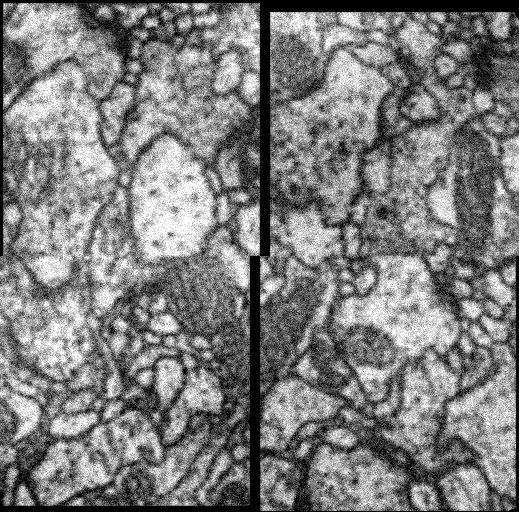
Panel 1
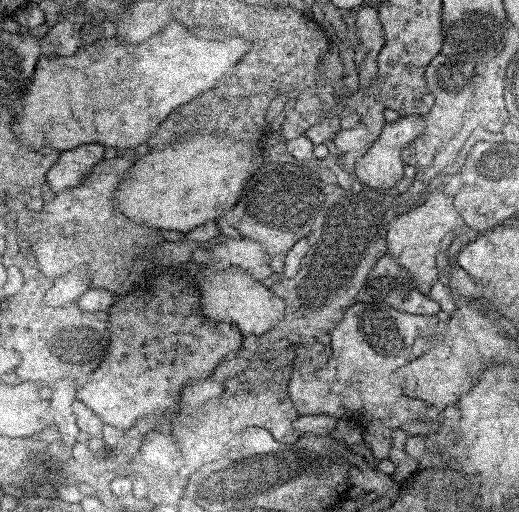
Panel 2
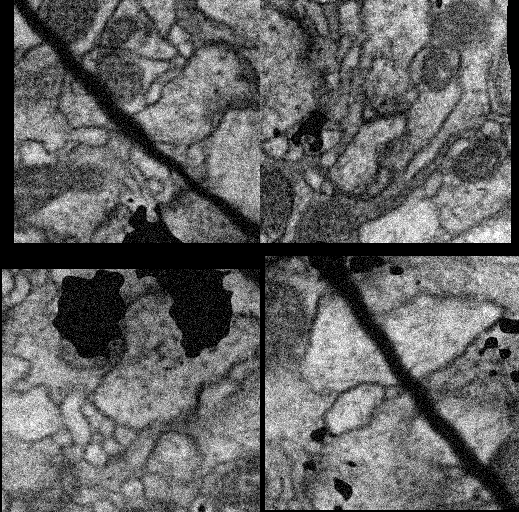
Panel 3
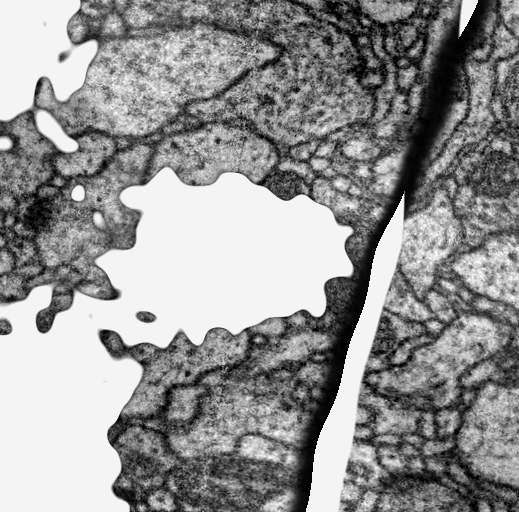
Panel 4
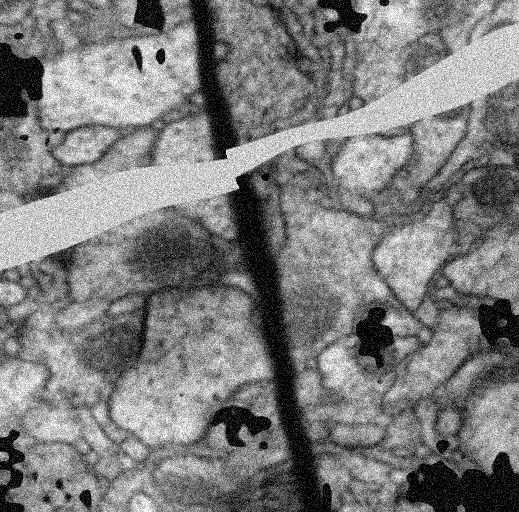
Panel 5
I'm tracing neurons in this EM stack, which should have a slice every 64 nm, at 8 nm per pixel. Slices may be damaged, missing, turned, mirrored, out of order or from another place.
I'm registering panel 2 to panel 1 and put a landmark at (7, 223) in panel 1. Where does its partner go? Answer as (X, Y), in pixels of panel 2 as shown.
(146, 26)

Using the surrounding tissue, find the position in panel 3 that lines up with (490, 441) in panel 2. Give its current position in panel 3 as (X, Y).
(232, 182)

